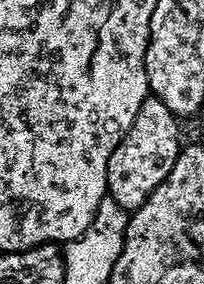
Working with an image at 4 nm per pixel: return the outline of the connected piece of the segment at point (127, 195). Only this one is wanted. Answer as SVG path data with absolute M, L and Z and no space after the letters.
M152 94L145 97L143 106L139 106L139 114L135 114L135 122L131 122L131 130L123 134L119 146L111 150L111 158L107 158L107 196L114 200L120 208L133 213L141 208L147 198L171 174L171 166L175 166L175 158L183 147L179 117L158 96Z

